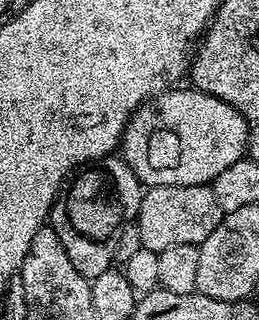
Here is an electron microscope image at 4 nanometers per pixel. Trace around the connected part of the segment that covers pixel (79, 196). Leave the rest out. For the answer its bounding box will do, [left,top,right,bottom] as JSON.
[50,157,141,281]

